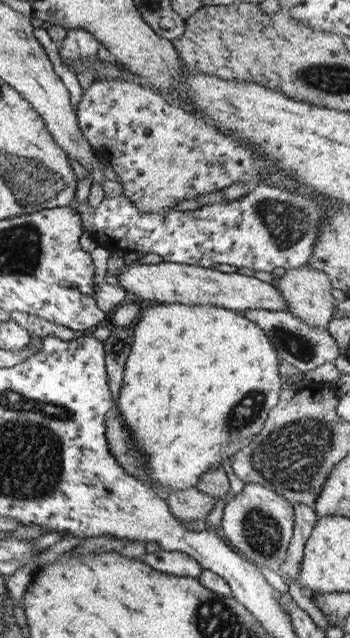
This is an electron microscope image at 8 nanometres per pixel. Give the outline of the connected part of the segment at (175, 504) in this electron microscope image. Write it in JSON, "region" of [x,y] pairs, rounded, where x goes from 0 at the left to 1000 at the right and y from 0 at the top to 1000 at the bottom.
{"region":[[[543,763],[529,770],[480,773],[474,788],[483,806],[503,815],[551,817],[583,815],[611,798],[620,782],[569,770],[563,763]]]}

